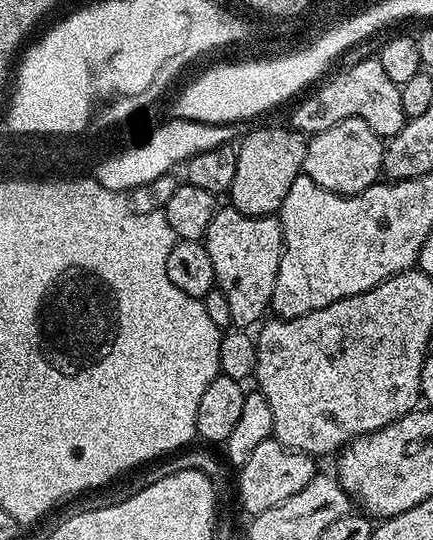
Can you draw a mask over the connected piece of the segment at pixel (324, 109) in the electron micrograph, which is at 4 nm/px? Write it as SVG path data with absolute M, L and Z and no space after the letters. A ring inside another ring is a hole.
M378 58L359 60L344 72L337 73L328 84L322 84L318 85L319 92L312 96L304 95L292 110L289 124L296 132L314 134L329 130L329 126L337 126L337 122L345 118L361 118L361 122L381 138L390 138L397 135L408 121L401 106L401 87L389 78L389 74L385 74L385 70L381 70Z

